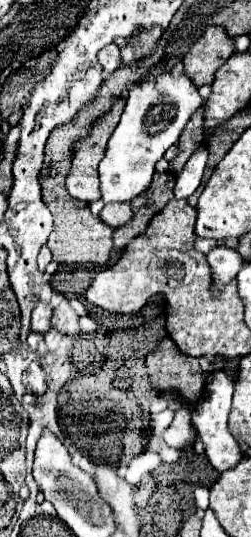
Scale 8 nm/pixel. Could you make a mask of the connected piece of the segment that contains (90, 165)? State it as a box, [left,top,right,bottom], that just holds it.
[66,97,124,203]

